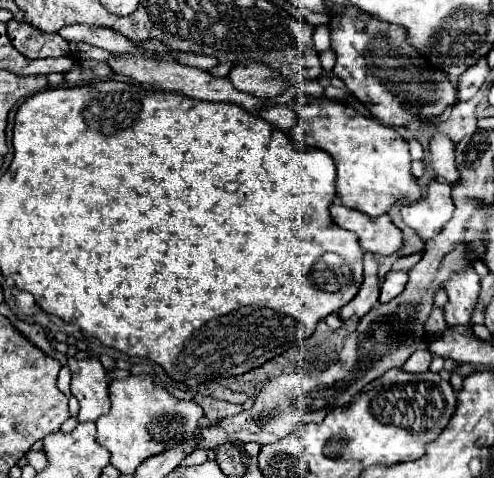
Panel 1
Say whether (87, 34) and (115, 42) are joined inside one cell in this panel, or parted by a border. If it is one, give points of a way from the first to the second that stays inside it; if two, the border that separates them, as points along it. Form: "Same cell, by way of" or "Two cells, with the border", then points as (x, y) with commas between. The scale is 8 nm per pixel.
Same cell, by way of (104, 42)

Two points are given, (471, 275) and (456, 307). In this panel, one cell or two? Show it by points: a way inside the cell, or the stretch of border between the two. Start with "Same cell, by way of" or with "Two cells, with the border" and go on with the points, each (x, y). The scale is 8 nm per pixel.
Same cell, by way of (457, 303)

